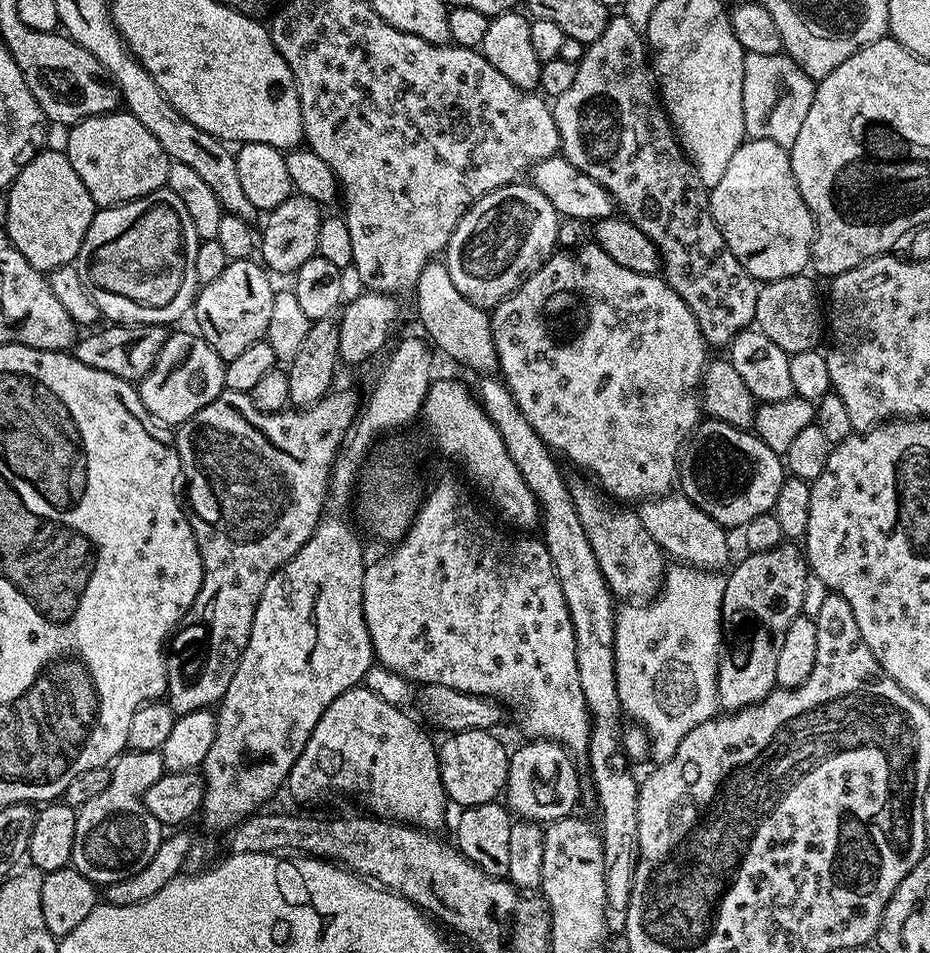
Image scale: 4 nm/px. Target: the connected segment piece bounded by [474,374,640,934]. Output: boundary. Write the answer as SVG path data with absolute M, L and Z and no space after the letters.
M488 374L481 380L484 381L480 385L475 385L474 395L479 400L482 410L486 412L486 418L490 418L490 422L494 422L494 426L498 428L498 434L502 434L502 442L506 442L506 454L510 454L510 458L514 458L514 466L518 466L526 486L530 486L534 498L540 504L540 518L542 529L544 528L542 539L550 558L554 562L556 577L562 586L562 598L566 598L566 606L570 610L570 622L574 626L574 642L576 643L576 657L578 658L578 682L582 682L582 694L586 698L588 713L592 715L592 733L588 739L586 759L588 759L588 768L592 771L592 784L596 787L596 804L600 807L598 831L604 851L606 914L611 918L608 922L608 931L612 934L620 934L623 933L626 926L626 910L630 910L630 894L634 886L634 874L640 857L638 850L640 780L638 776L632 773L633 765L624 750L622 727L620 728L622 709L618 698L616 655L614 654L618 604L602 574L602 570L598 566L598 558L594 558L594 550L590 550L590 542L586 538L586 532L582 530L582 522L578 522L578 510L574 510L574 502L570 498L568 483L565 476L563 477L560 474L559 466L556 465L557 457L554 455L553 449L544 444L542 438L534 430L534 426L530 426L530 422L526 422L522 410L518 410L508 385L504 383L503 379Z

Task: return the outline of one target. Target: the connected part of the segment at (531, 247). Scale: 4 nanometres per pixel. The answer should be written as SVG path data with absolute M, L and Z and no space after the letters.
M528 182L508 184L475 200L458 222L446 249L454 286L479 308L495 308L553 255L560 223L561 217L550 206L550 198Z

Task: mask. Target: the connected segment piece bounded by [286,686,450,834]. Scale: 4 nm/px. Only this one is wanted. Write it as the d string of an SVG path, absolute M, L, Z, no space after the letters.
M363 686L338 694L298 754L286 792L296 800L316 800L327 792L357 792L368 803L369 813L439 833L450 801L442 786L438 748L420 729L421 721L411 720L404 711Z

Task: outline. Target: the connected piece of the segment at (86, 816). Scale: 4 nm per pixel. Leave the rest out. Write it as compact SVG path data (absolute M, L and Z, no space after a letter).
M125 751L122 756L128 764L116 762L111 765L112 777L110 786L98 794L98 798L90 798L76 813L76 825L74 826L74 850L72 851L71 867L76 868L85 876L90 878L93 884L97 886L107 886L130 878L138 874L158 854L158 846L162 839L162 825L150 810L146 810L142 799L144 789L154 786L158 778L164 775L166 769L159 752L134 752Z

